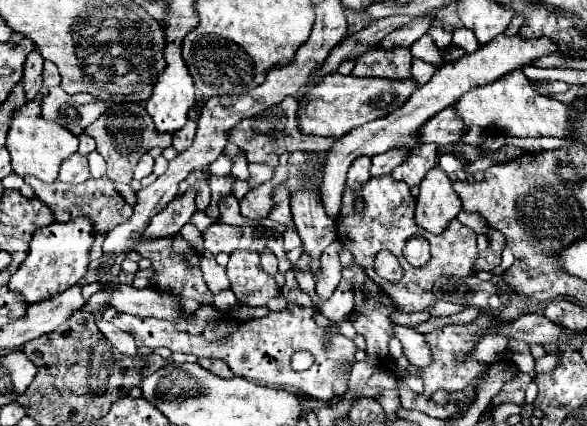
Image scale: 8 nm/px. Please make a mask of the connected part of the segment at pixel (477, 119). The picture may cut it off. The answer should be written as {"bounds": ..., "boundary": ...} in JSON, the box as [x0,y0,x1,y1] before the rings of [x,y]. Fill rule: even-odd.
{"bounds":[455,71,571,137],"boundary":[[[513,71],[511,77],[507,75],[491,85],[485,85],[481,93],[467,93],[455,107],[457,117],[461,117],[467,127],[479,125],[507,137],[569,137],[571,131],[571,109],[565,103],[535,93],[523,71]]]}

